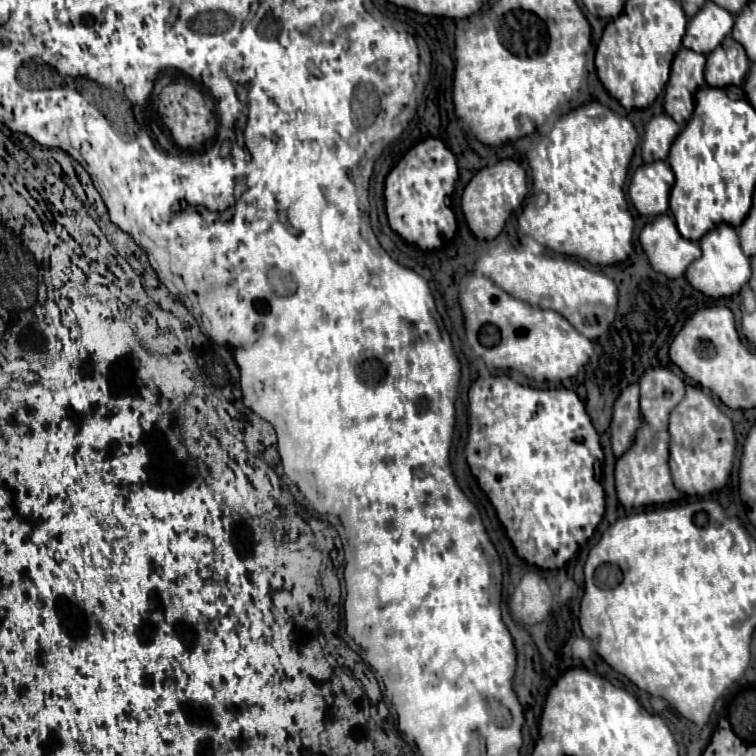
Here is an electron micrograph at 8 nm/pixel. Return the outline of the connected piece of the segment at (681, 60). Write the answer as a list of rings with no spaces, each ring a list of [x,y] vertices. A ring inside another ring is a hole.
[[[681,48],[671,66],[671,76],[665,86],[665,112],[679,124],[685,126],[695,108],[695,92],[705,86],[705,62],[703,54]]]

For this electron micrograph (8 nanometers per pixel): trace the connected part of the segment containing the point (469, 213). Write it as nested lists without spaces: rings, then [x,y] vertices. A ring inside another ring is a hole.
[[[499,160],[491,168],[481,168],[463,190],[461,208],[471,232],[481,240],[493,240],[505,226],[507,218],[523,204],[527,194],[525,170],[513,160]]]

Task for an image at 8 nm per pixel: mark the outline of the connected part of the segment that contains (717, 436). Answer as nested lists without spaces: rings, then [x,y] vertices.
[[[689,386],[685,398],[673,408],[669,416],[669,468],[675,486],[687,496],[703,496],[721,490],[731,474],[735,458],[735,432],[731,420],[715,406],[709,394]]]

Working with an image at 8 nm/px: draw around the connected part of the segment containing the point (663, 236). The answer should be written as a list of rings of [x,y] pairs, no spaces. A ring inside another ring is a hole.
[[[661,214],[655,222],[645,224],[639,240],[653,270],[667,278],[681,278],[689,262],[701,256],[699,244],[681,238],[677,224],[669,214]]]

